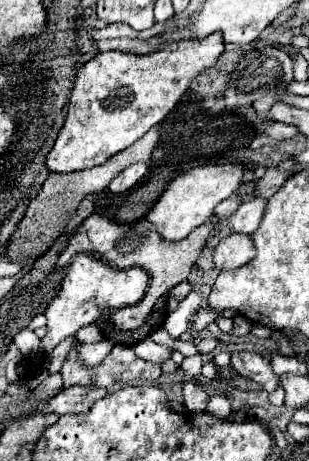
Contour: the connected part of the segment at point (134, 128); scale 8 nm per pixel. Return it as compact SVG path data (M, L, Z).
M214 32L200 42L186 40L170 44L160 52L144 56L124 52L96 54L76 74L64 126L46 160L48 170L74 172L92 168L134 144L154 124L166 118L190 82L206 68L212 68L222 52L222 36Z

